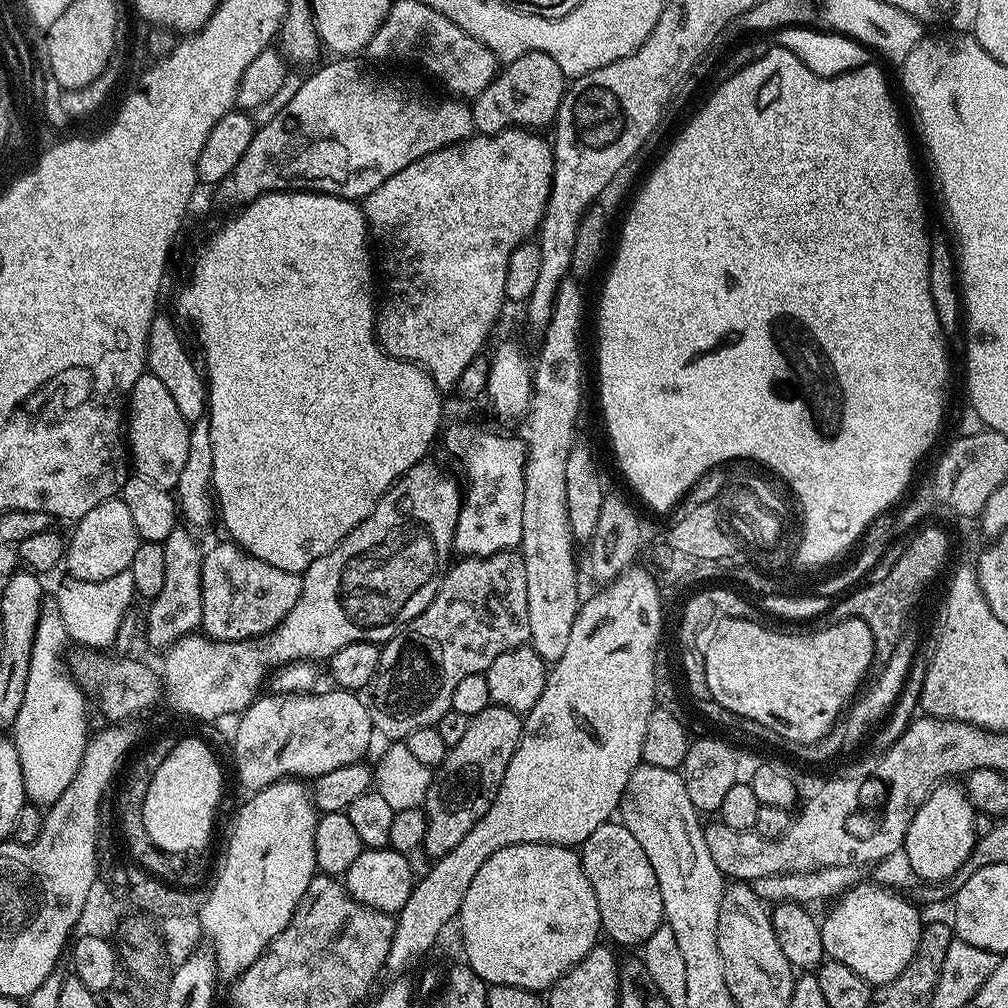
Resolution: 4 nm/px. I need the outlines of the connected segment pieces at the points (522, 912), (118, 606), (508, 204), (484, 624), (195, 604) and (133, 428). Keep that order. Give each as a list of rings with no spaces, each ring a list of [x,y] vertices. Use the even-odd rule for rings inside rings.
[[[511,844],[490,854],[462,898],[459,924],[467,967],[485,985],[520,986],[539,993],[587,958],[602,936],[598,898],[594,898],[594,886],[580,864],[579,851],[562,844]]]
[[[129,572],[114,574],[114,578],[106,578],[102,582],[82,582],[71,578],[64,581],[56,588],[56,613],[68,631],[69,641],[84,650],[108,650],[116,643],[118,628],[122,620],[130,615],[128,608],[132,600],[137,599],[134,578]]]
[[[508,128],[504,132],[499,132],[493,136],[482,136],[473,134],[467,140],[459,140],[456,144],[447,144],[445,148],[434,150],[430,154],[426,154],[422,158],[418,158],[418,162],[410,162],[410,166],[406,166],[406,170],[398,170],[398,174],[394,174],[394,178],[386,178],[386,182],[382,182],[382,186],[378,186],[378,190],[374,190],[369,196],[365,196],[362,201],[364,209],[364,218],[368,221],[368,230],[371,239],[374,241],[375,247],[378,249],[378,268],[385,272],[388,277],[384,280],[384,292],[382,288],[382,295],[378,300],[378,307],[376,310],[376,338],[380,342],[380,347],[384,351],[390,353],[394,358],[399,360],[408,360],[411,364],[418,364],[429,376],[432,377],[436,387],[441,390],[452,390],[456,387],[456,380],[462,377],[462,372],[466,370],[466,366],[474,361],[476,356],[481,355],[485,351],[484,343],[488,340],[488,335],[492,332],[492,327],[496,324],[496,319],[500,316],[500,307],[506,304],[506,297],[504,295],[504,287],[506,286],[506,262],[510,260],[510,254],[514,254],[517,246],[525,243],[529,239],[528,236],[537,231],[540,227],[540,220],[544,217],[546,210],[546,202],[550,198],[550,190],[552,189],[552,175],[554,174],[554,162],[552,161],[552,145],[547,139],[543,140],[541,133],[536,130],[529,130],[527,128]]]
[[[513,550],[511,552],[499,552],[493,556],[470,556],[457,559],[457,561],[457,564],[455,561],[445,572],[442,582],[430,602],[430,606],[426,606],[426,610],[422,610],[422,614],[418,614],[418,618],[414,618],[407,626],[401,628],[398,634],[394,634],[389,640],[384,641],[378,658],[378,670],[374,670],[374,678],[362,689],[366,714],[370,714],[373,729],[379,735],[381,732],[386,738],[385,741],[403,742],[414,730],[434,728],[447,712],[452,711],[454,689],[458,687],[458,682],[462,682],[462,678],[479,672],[487,673],[490,662],[494,662],[494,658],[498,658],[498,654],[525,647],[529,643],[530,614],[526,610],[526,566],[524,565],[523,555],[519,551]]]
[[[177,526],[170,530],[170,538],[164,540],[162,554],[166,561],[162,591],[151,600],[148,607],[148,644],[152,648],[167,650],[176,640],[195,633],[202,622],[202,562],[205,549],[191,536],[193,533],[187,527]]]
[[[145,374],[134,382],[126,405],[126,444],[135,475],[172,490],[186,463],[189,423],[182,418],[174,398],[158,378]]]

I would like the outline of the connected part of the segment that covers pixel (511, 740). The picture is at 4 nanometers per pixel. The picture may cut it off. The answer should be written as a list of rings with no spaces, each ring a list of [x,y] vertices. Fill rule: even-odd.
[[[490,706],[482,710],[482,714],[469,719],[466,734],[458,746],[449,748],[446,758],[435,769],[422,805],[428,819],[422,848],[432,858],[445,856],[454,850],[454,846],[474,830],[474,822],[490,810],[498,786],[502,786],[506,766],[510,766],[510,758],[514,758],[514,750],[520,744],[521,727],[522,720],[517,713],[508,708]]]

